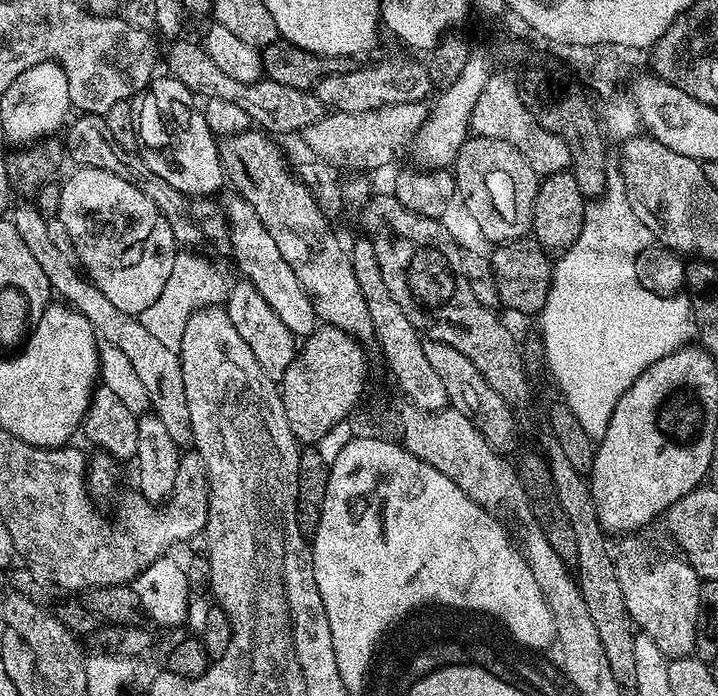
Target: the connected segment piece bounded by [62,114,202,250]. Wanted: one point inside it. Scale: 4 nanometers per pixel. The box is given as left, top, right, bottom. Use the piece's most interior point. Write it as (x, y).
(88, 143)

